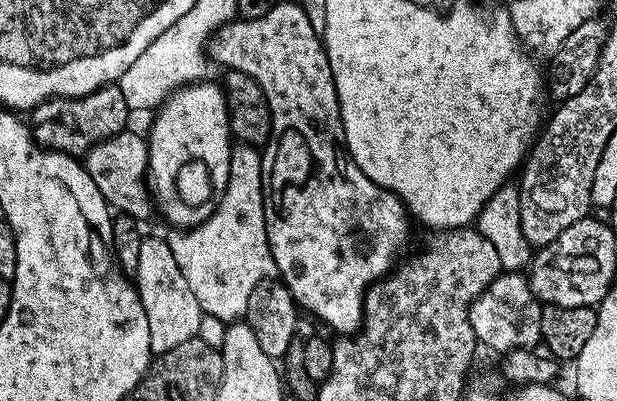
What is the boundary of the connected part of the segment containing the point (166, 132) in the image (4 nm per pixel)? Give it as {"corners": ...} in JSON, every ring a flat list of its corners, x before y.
{"corners":[[205,79,203,81,197,81,194,85,183,85,180,89,174,90,164,100,164,104,155,110,152,119,152,129,146,135,148,142,148,175,146,180,152,195,152,200,158,213,161,213,169,221,170,224,168,225,179,227,181,230,189,230,193,226,200,225,216,210,216,204,219,203,221,195,226,191,227,176,230,175,230,159,232,158,234,138,230,131,230,123,228,122,228,104,224,98,223,88,219,84,211,85,210,81]]}

